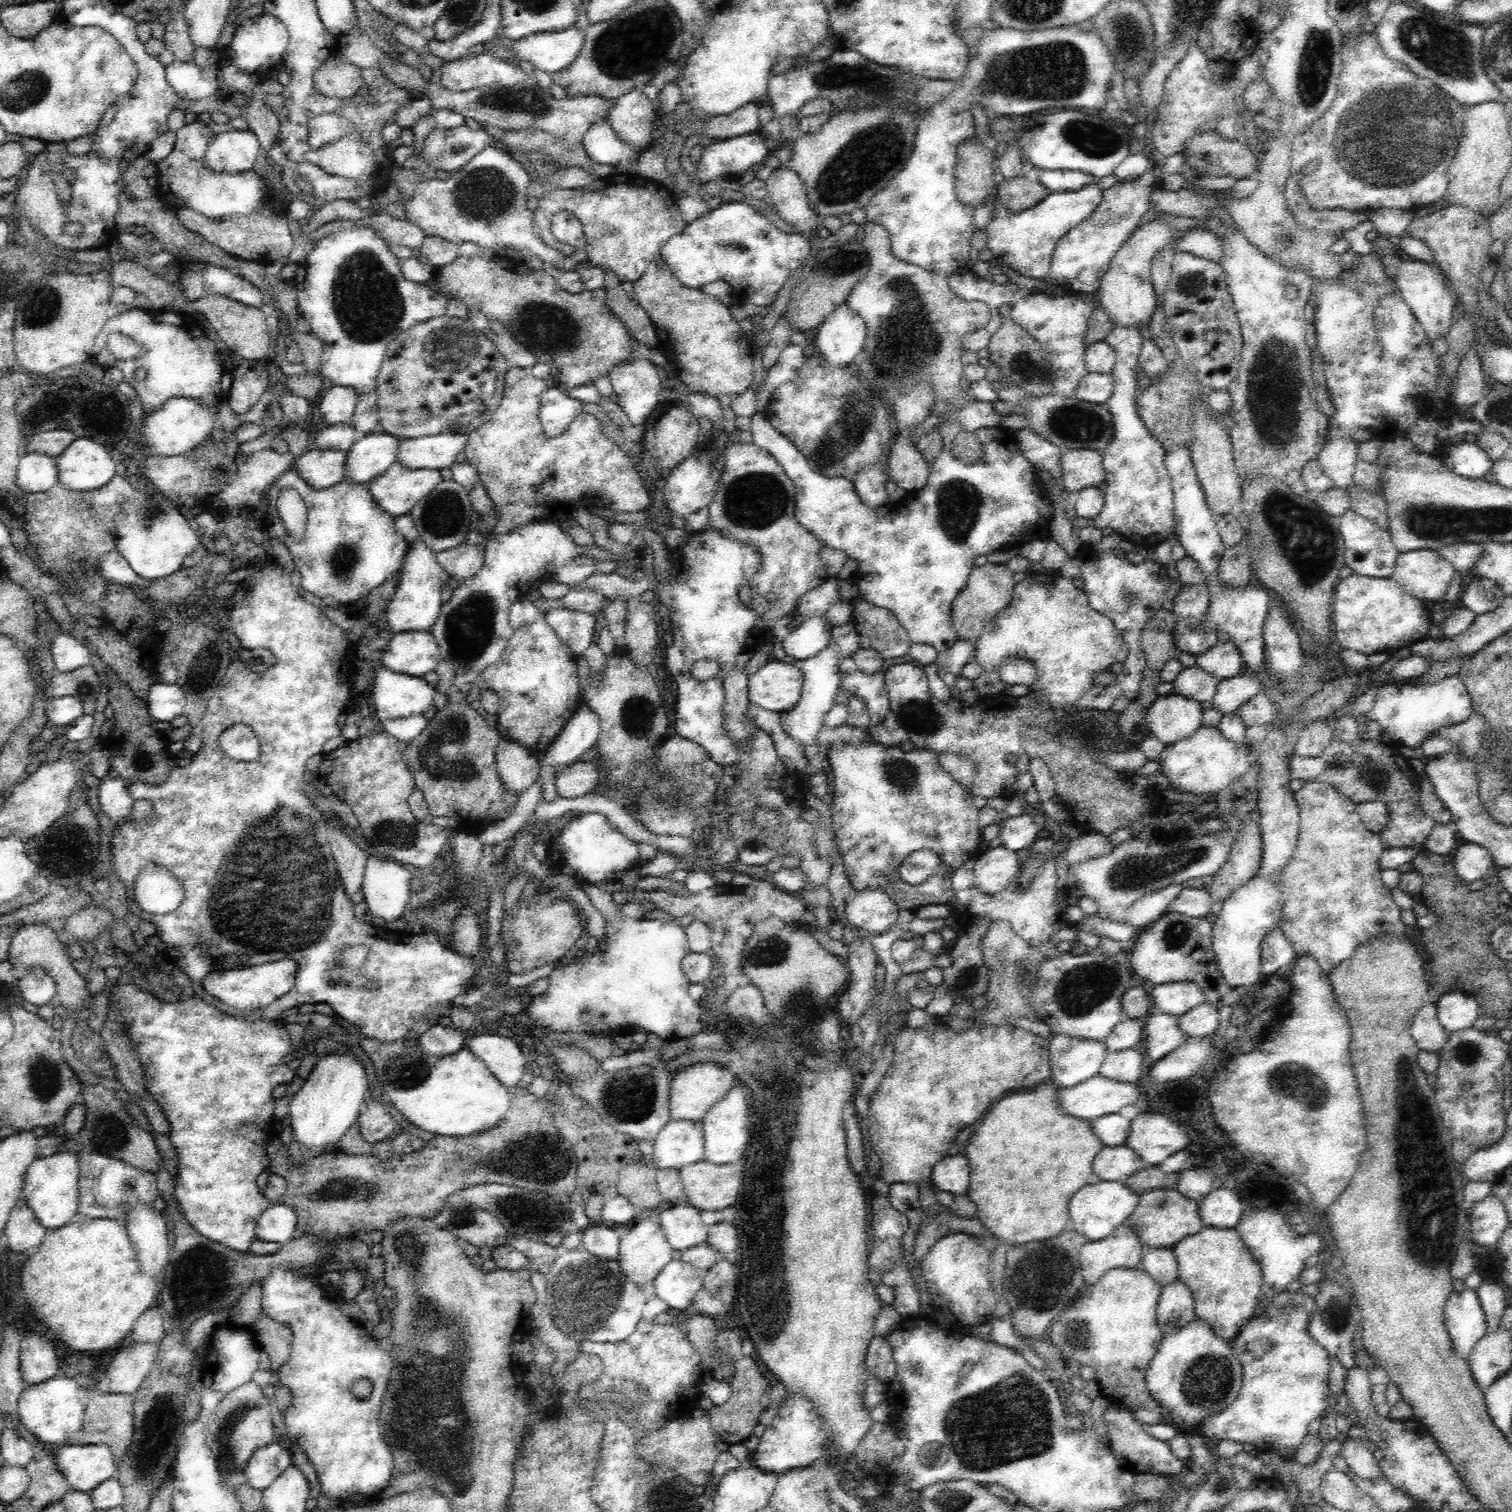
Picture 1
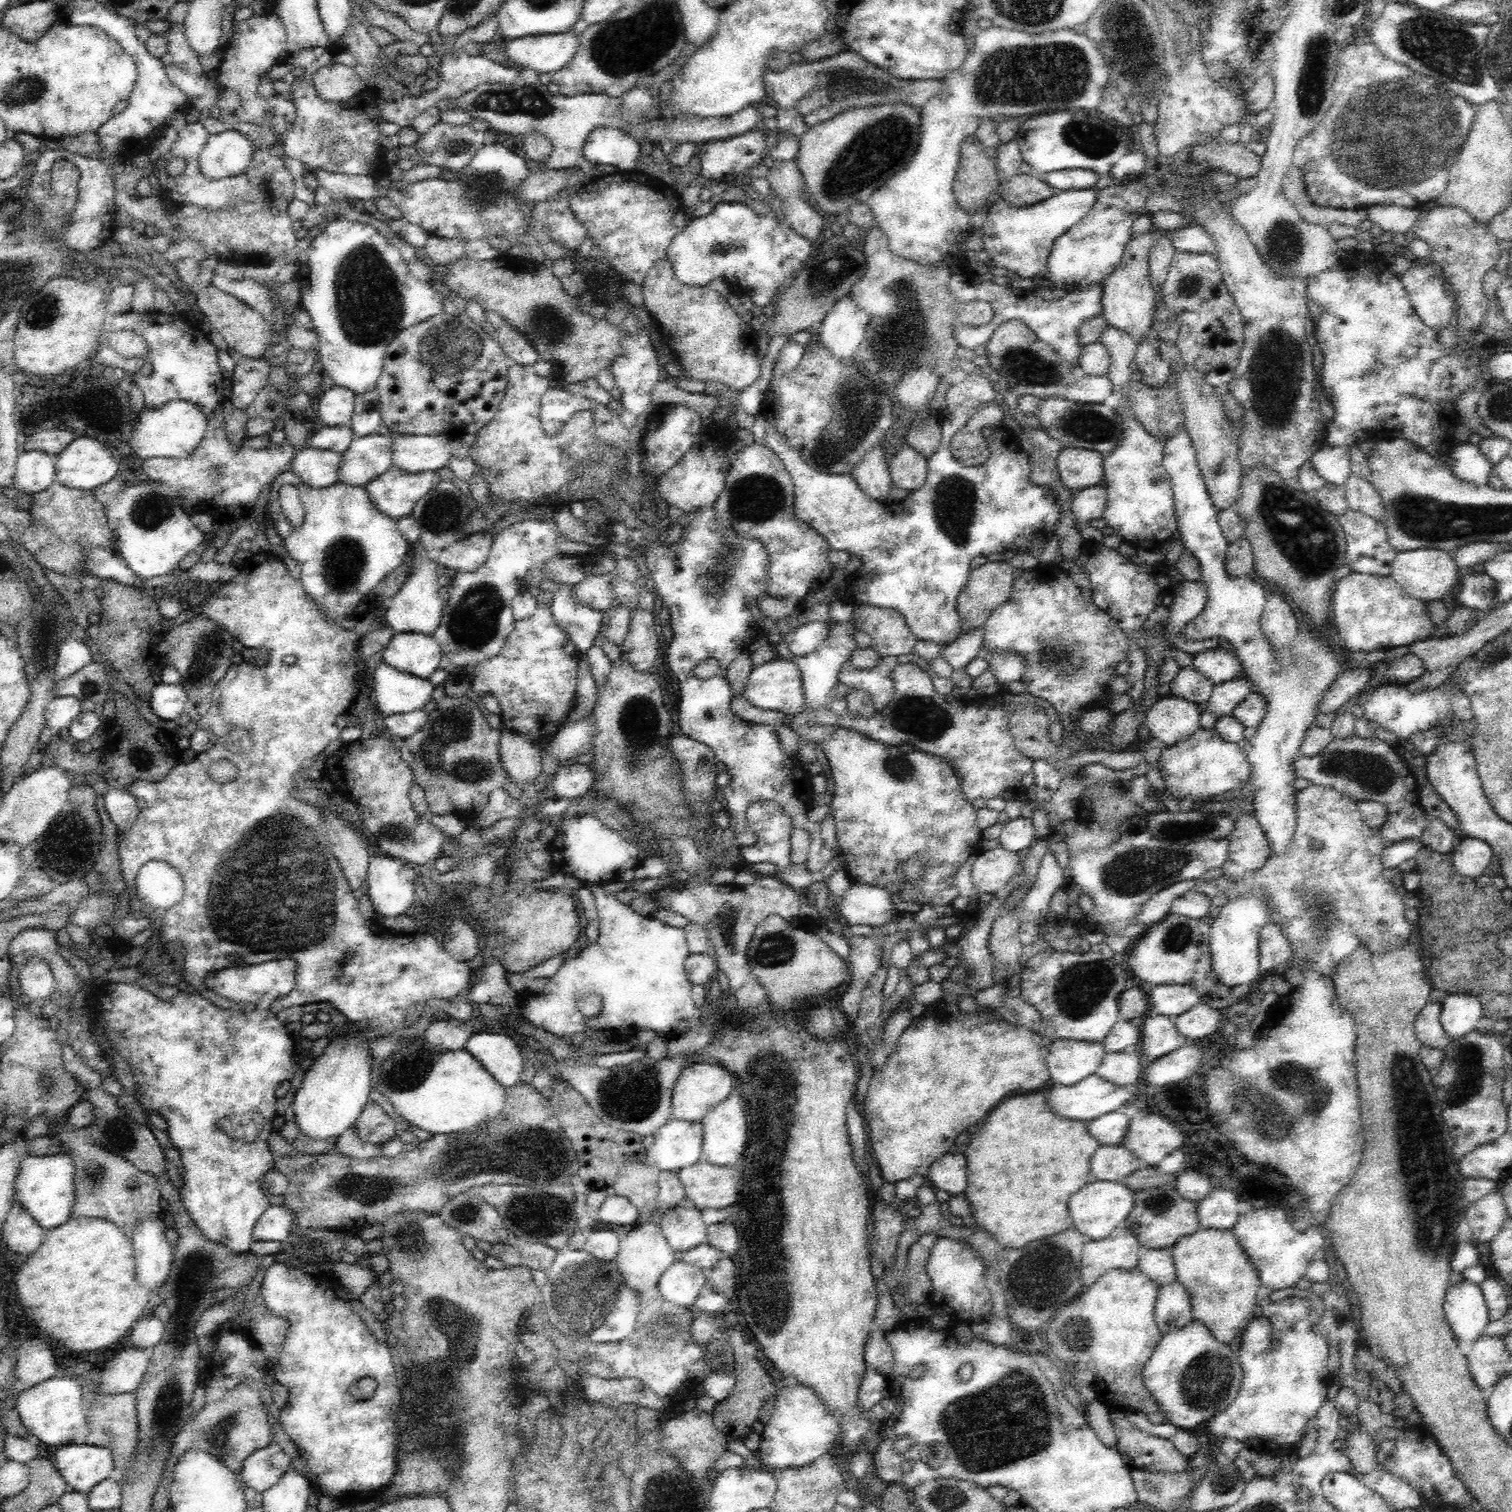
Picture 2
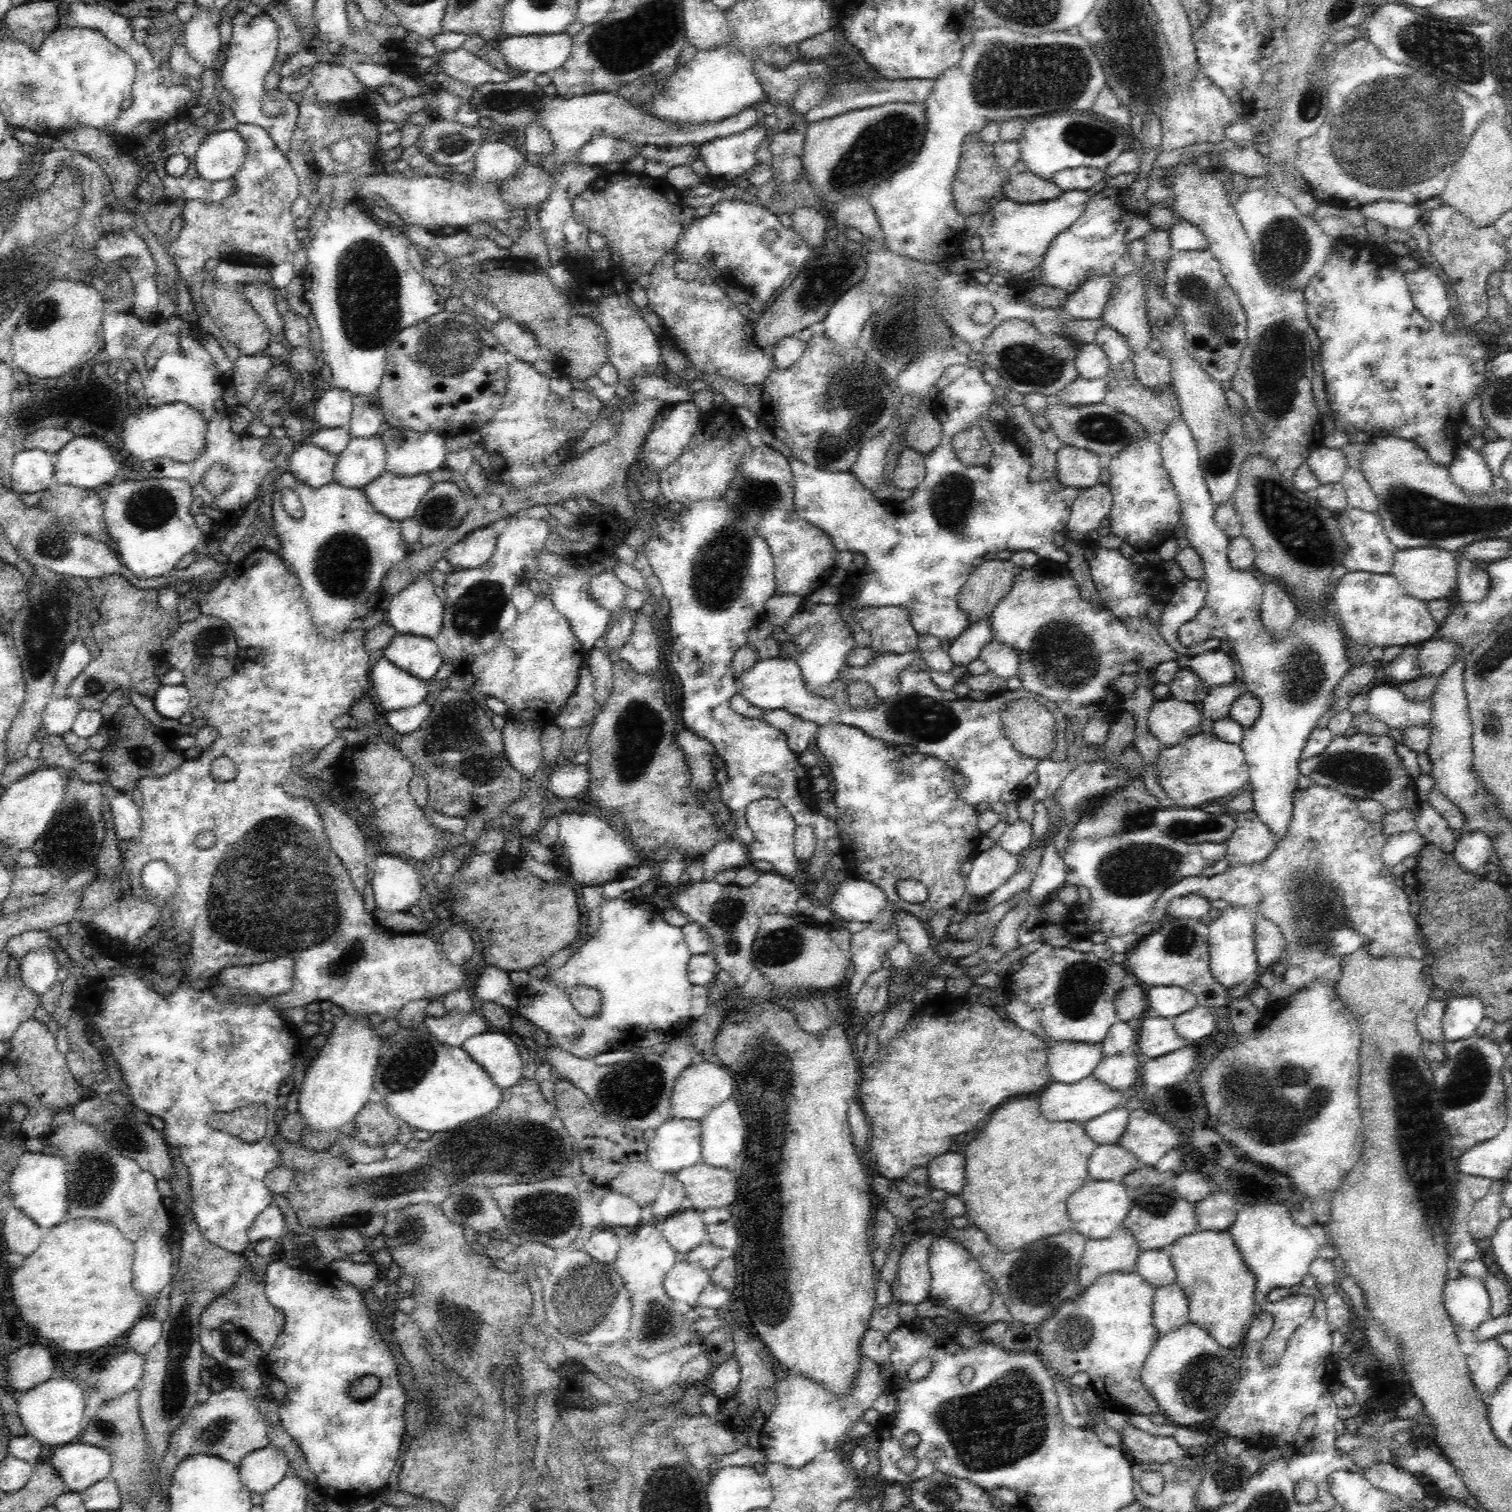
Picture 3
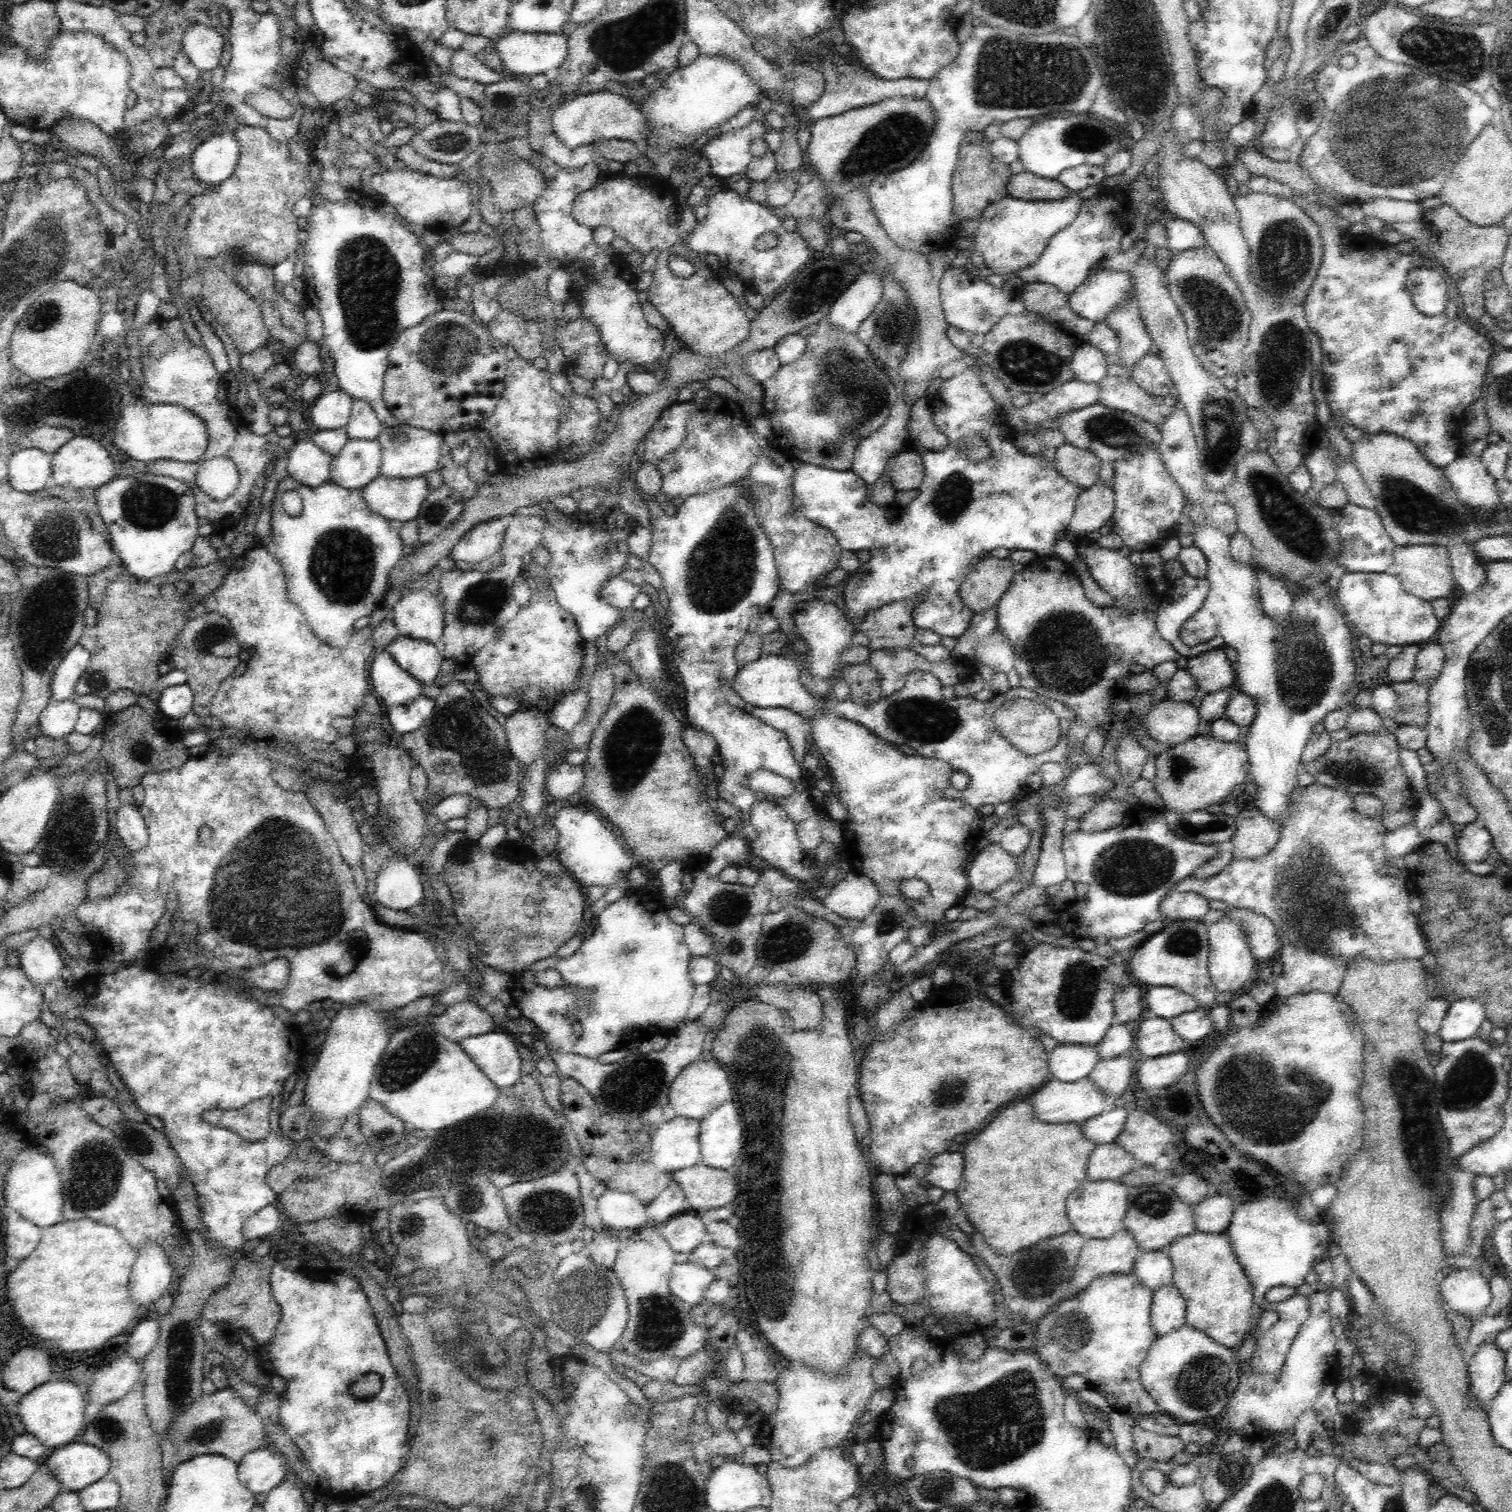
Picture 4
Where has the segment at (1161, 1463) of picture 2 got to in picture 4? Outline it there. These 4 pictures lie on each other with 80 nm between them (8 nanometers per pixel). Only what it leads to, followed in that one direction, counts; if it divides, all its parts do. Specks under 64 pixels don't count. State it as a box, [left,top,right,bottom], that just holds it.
[1132,1424,1185,1463]

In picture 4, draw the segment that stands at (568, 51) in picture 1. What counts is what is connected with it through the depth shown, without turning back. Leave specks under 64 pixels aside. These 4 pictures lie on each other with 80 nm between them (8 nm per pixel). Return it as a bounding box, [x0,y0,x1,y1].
[492,30,568,77]

